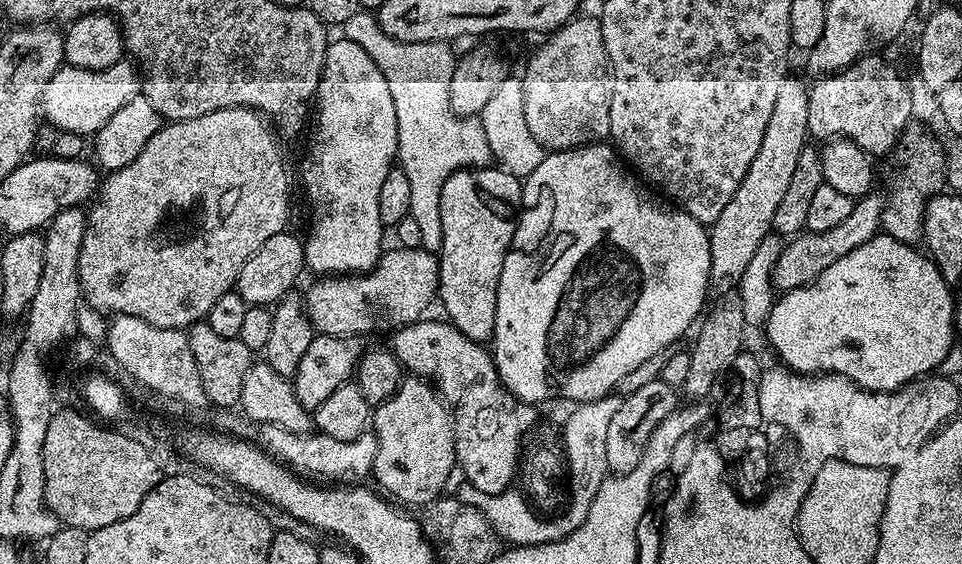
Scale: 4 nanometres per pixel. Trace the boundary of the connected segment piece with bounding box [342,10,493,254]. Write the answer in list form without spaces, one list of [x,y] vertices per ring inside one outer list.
[[[361,10],[342,25],[345,40],[358,42],[366,54],[374,60],[378,70],[390,86],[390,98],[394,98],[394,114],[398,118],[398,166],[410,181],[410,214],[418,222],[422,233],[422,242],[427,251],[439,253],[442,246],[442,218],[440,217],[440,199],[442,186],[446,180],[462,168],[486,168],[493,163],[490,154],[490,142],[486,142],[486,130],[482,130],[479,119],[457,118],[450,106],[450,78],[456,68],[457,57],[447,43],[435,40],[421,44],[407,44],[388,36],[380,28],[377,17],[371,11]]]

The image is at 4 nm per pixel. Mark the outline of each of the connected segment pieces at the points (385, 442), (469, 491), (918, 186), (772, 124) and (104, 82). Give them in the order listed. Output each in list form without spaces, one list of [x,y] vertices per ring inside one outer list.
[[[413,375],[401,379],[398,390],[386,402],[375,405],[374,435],[377,450],[371,475],[376,476],[377,482],[389,492],[387,495],[393,501],[396,499],[404,504],[419,506],[437,499],[447,489],[444,487],[452,476],[452,468],[454,472],[457,467],[456,429],[452,426],[447,404],[429,381]]]
[[[613,394],[590,404],[576,404],[573,407],[573,412],[568,416],[568,421],[564,424],[562,448],[568,451],[566,462],[573,468],[575,500],[572,508],[569,509],[568,516],[564,516],[563,520],[546,525],[543,521],[533,519],[531,509],[525,508],[524,504],[520,502],[519,496],[512,490],[491,496],[482,494],[471,486],[464,486],[464,489],[458,492],[459,499],[467,500],[469,504],[480,509],[505,545],[552,544],[556,540],[564,539],[574,530],[578,530],[578,526],[582,526],[582,522],[586,522],[586,514],[590,514],[590,502],[594,502],[594,494],[598,494],[598,486],[602,486],[602,482],[607,480],[610,475],[606,462],[606,434],[610,430],[610,418],[614,418],[620,402],[621,397]]]
[[[915,126],[909,127],[902,137],[904,165],[901,176],[886,191],[886,203],[880,219],[883,235],[898,238],[898,242],[919,245],[924,239],[924,208],[929,200],[945,187],[944,158],[945,145],[939,144],[928,132],[919,132]]]
[[[789,74],[778,89],[774,111],[770,114],[769,125],[762,136],[758,154],[735,191],[734,198],[726,204],[725,209],[710,226],[713,283],[737,281],[749,265],[754,251],[771,233],[774,213],[786,195],[786,189],[790,187],[794,166],[798,166],[798,154],[802,154],[810,140],[809,118],[808,88],[802,81],[795,80],[795,75]]]
[[[121,58],[109,68],[69,68],[61,66],[46,82],[40,99],[43,119],[53,124],[53,129],[73,132],[85,138],[100,130],[116,111],[133,100],[142,88],[142,80],[127,59]]]

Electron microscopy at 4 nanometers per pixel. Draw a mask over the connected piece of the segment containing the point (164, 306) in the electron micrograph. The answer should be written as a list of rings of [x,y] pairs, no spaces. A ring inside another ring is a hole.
[[[223,108],[210,114],[202,114],[198,118],[174,120],[161,126],[158,134],[154,134],[154,138],[150,138],[150,142],[142,146],[142,154],[138,154],[138,158],[134,158],[130,166],[122,166],[117,172],[108,172],[103,177],[87,209],[88,225],[78,254],[80,291],[86,303],[98,312],[142,318],[163,328],[187,330],[193,324],[201,323],[207,317],[210,306],[214,306],[214,302],[218,302],[222,294],[235,289],[242,266],[246,266],[246,262],[260,249],[262,242],[266,242],[266,238],[274,238],[274,234],[289,227],[288,195],[292,192],[292,180],[288,177],[288,168],[284,165],[284,156],[280,153],[276,140],[278,141],[277,133],[269,127],[265,117],[252,108]]]

